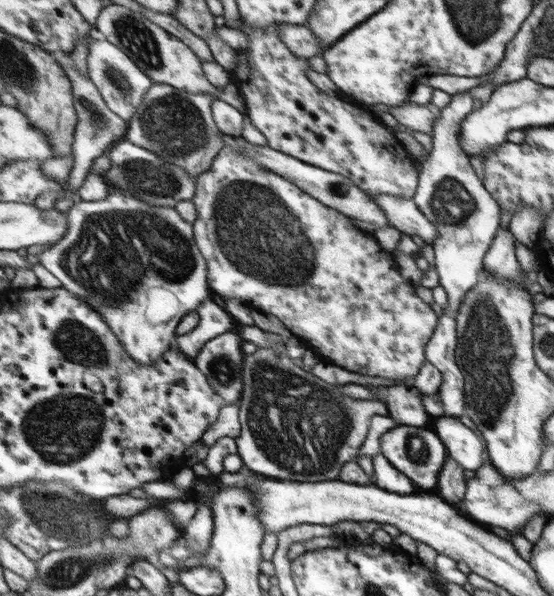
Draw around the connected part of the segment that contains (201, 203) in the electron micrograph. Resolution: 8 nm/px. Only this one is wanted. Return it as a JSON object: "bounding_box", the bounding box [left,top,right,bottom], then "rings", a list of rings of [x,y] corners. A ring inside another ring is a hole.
{"bounding_box":[192,146,437,384],"rings":[[[230,146],[223,147],[216,156],[211,170],[201,173],[197,177],[196,182],[197,192],[192,199],[196,204],[198,215],[197,220],[194,222],[195,240],[209,263],[209,285],[214,297],[222,297],[222,299],[226,295],[230,295],[230,297],[227,297],[230,299],[238,297],[251,308],[257,309],[259,312],[262,311],[262,314],[265,314],[266,317],[274,316],[289,331],[294,329],[294,331],[290,331],[290,334],[304,343],[308,343],[307,346],[313,349],[317,355],[320,355],[321,363],[322,358],[324,358],[325,362],[352,373],[360,373],[360,375],[368,375],[368,377],[382,377],[382,379],[395,379],[396,381],[402,381],[400,383],[403,384],[406,379],[409,384],[411,383],[411,380],[419,373],[420,365],[424,365],[425,347],[432,338],[433,331],[437,328],[436,315],[414,293],[414,287],[410,287],[408,281],[406,283],[402,281],[402,276],[398,275],[390,255],[380,249],[380,245],[374,241],[374,238],[368,239],[368,237],[364,237],[362,231],[354,229],[350,225],[348,217],[344,217],[342,212],[326,207],[325,204],[303,192],[301,188],[290,180],[267,170],[259,161],[255,161],[253,157]],[[260,259],[262,261],[266,259],[266,267],[260,267]]]}

